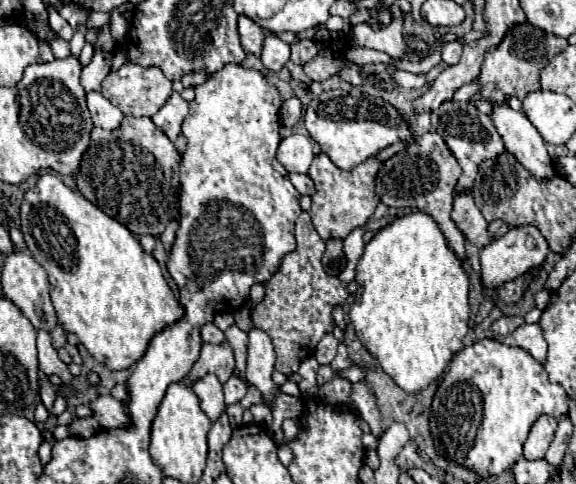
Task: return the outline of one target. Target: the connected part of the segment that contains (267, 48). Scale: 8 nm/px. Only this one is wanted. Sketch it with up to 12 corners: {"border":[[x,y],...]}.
{"border":[[268,34],[260,60],[280,72],[290,58],[290,46]]}

